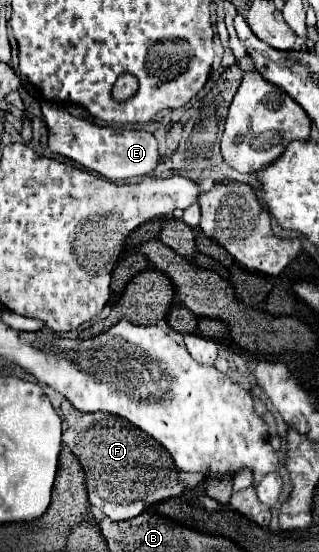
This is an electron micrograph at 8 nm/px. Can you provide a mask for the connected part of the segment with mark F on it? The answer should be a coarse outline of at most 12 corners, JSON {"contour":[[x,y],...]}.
{"contour":[[63,400],[63,442],[111,520],[187,490],[129,420]]}

